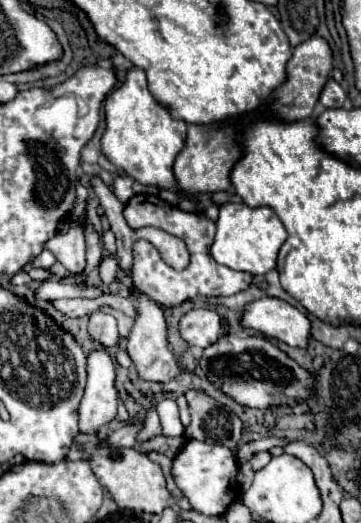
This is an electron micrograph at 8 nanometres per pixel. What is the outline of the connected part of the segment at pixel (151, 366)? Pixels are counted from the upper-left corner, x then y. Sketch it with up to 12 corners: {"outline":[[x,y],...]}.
{"outline":[[145,294],[125,346],[141,380],[179,374],[163,312]]}

